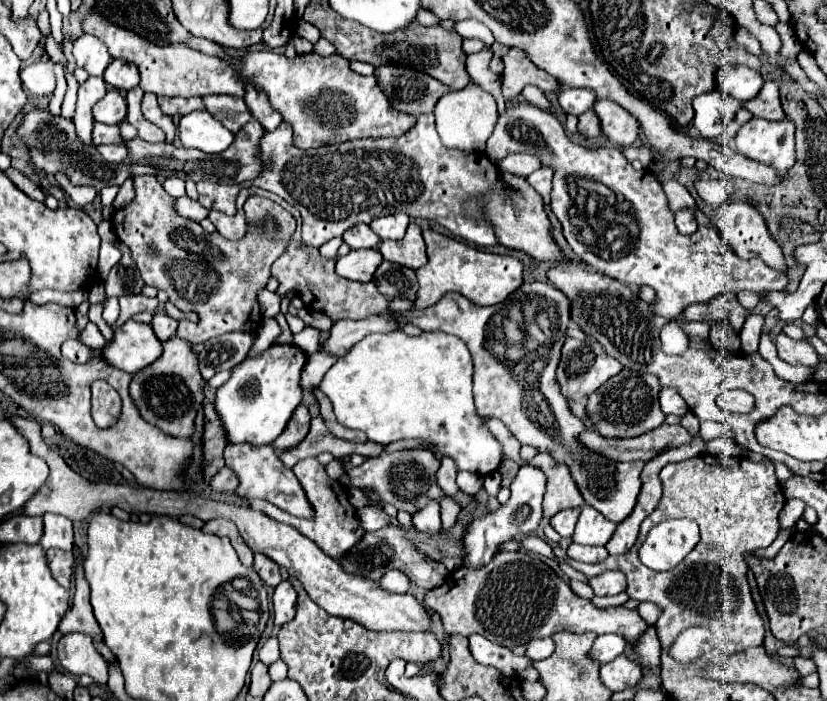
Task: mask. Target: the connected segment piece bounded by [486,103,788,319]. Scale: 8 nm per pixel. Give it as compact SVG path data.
M522 103L508 107L488 139L486 155L500 163L508 153L532 153L536 155L544 167L554 169L554 189L550 209L558 217L564 229L564 237L572 251L594 271L608 275L626 285L650 285L656 291L656 299L650 305L652 313L664 319L676 319L688 305L694 303L708 303L716 295L722 293L738 293L742 289L764 293L764 291L782 291L788 283L788 277L770 269L762 259L740 259L734 251L720 241L720 235L714 227L702 227L696 235L686 237L676 231L674 217L668 211L666 195L660 187L660 181L654 173L648 171L634 171L634 167L622 157L618 147L594 147L588 149L580 143L574 143L562 123L548 111L542 111L534 105Z

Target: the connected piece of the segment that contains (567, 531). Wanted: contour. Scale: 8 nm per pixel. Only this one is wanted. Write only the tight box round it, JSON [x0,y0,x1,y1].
[550,509,580,537]

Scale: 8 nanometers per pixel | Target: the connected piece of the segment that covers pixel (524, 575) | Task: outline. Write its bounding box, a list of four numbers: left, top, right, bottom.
[426,551,650,661]

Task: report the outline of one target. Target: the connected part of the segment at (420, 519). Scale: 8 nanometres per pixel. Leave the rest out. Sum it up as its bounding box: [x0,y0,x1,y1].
[412,501,442,535]

